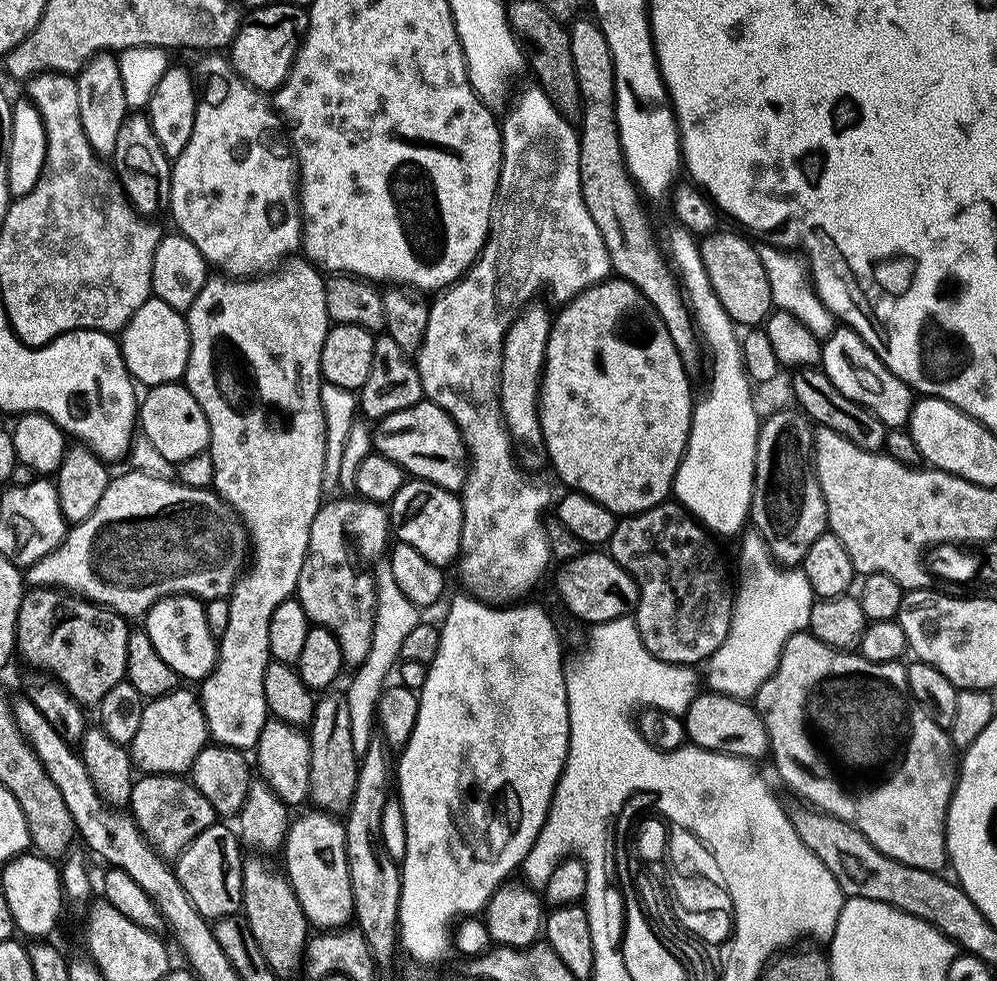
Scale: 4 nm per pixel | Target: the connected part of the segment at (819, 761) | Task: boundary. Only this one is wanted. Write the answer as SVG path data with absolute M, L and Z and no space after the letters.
M811 631L799 632L794 638L790 638L790 642L786 642L778 670L762 686L762 690L754 698L754 704L764 719L771 744L770 756L772 760L776 759L776 772L784 779L786 787L793 787L798 795L809 800L805 800L809 805L826 815L853 824L882 854L918 870L937 874L945 871L943 868L948 864L948 810L952 804L952 795L956 793L958 752L953 747L951 735L938 726L932 712L920 704L911 692L908 669L903 663L870 662L859 654L840 652L826 646L818 638L814 638Z

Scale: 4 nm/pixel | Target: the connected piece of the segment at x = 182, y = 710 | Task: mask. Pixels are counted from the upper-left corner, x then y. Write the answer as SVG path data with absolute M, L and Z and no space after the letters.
M177 690L145 703L142 726L130 745L131 763L141 773L149 776L187 777L198 754L202 754L202 750L209 747L210 735L201 697L195 691L184 691Z

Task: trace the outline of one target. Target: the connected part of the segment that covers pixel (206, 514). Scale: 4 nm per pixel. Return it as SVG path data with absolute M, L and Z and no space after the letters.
M128 470L125 476L113 479L98 510L86 522L75 525L64 543L27 569L26 580L32 588L67 592L111 608L125 618L140 618L159 600L170 596L192 596L203 602L230 597L245 571L244 554L249 550L250 542L239 516L215 491L194 490L163 476Z

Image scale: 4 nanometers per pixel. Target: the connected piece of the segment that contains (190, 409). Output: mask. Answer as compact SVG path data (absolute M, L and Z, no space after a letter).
M187 383L163 384L157 388L148 388L138 404L138 428L143 439L170 466L186 462L186 458L195 458L197 454L209 451L212 446L210 422L206 422L206 414L202 406L198 406L198 398L190 394Z

